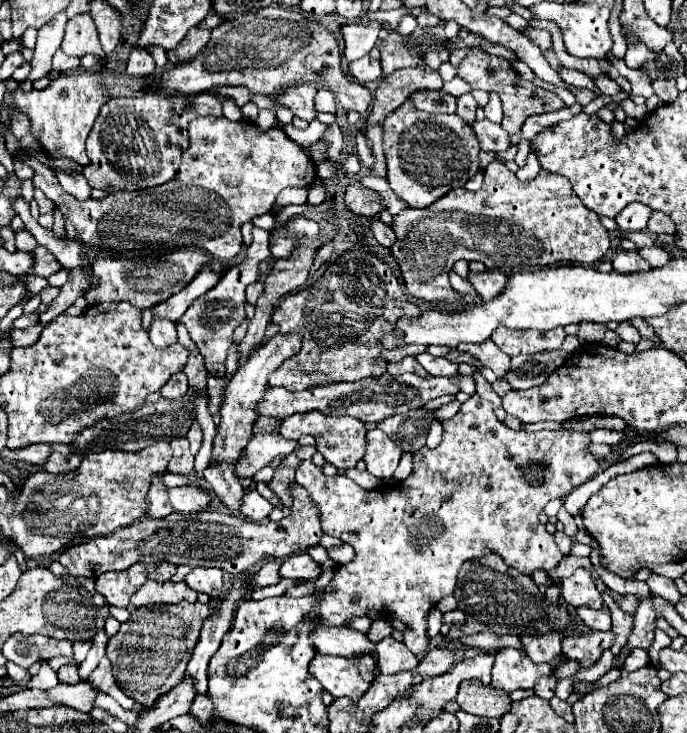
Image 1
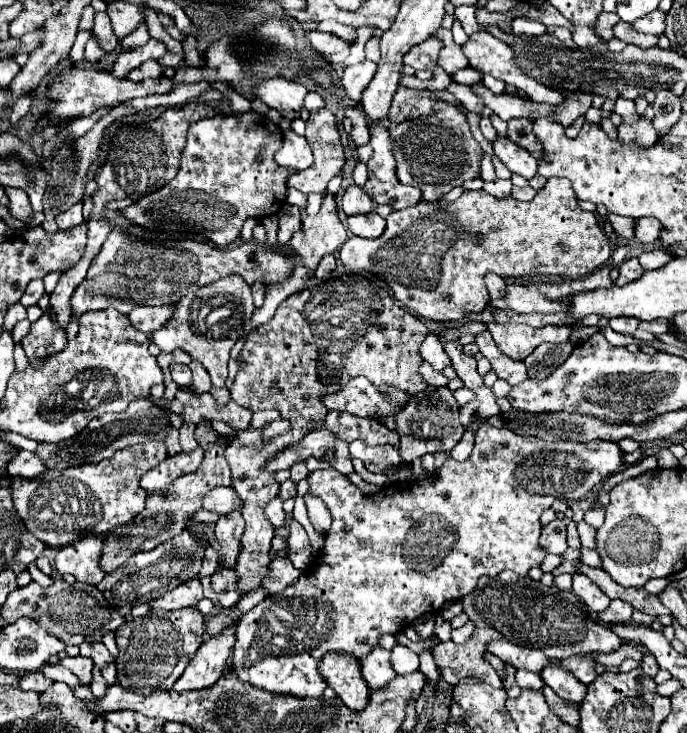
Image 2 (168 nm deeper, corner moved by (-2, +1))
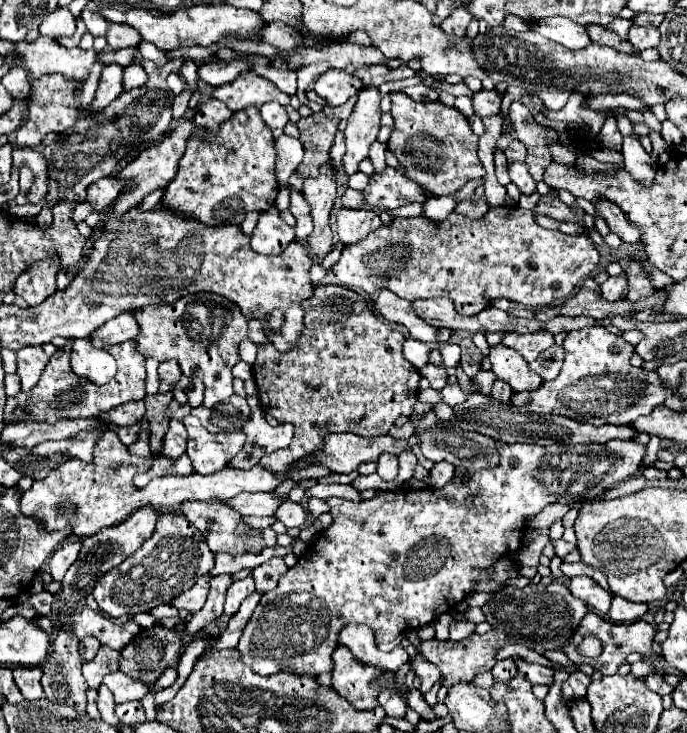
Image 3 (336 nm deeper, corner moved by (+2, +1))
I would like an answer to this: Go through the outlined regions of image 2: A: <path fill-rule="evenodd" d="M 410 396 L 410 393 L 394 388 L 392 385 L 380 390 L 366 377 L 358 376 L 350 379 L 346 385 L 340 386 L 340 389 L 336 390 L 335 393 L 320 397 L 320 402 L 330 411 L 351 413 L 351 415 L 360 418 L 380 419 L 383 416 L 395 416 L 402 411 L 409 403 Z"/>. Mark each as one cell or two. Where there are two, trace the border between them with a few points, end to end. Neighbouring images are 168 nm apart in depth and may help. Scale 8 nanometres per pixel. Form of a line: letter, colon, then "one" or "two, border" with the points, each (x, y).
A: one

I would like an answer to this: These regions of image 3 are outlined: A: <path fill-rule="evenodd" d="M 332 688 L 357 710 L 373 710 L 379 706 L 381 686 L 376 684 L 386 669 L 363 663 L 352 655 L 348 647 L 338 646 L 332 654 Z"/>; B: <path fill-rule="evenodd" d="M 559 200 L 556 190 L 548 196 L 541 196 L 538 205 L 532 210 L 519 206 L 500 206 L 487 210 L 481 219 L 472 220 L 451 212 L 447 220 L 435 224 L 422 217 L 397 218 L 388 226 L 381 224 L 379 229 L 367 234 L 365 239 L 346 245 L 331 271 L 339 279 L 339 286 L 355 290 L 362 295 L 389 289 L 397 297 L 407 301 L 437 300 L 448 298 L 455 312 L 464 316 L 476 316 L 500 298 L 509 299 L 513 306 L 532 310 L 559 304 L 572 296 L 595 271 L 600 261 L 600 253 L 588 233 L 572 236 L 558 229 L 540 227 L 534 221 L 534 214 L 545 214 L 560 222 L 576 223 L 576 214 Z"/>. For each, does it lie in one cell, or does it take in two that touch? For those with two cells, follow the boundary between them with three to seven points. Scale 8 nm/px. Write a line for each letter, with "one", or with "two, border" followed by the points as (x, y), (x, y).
A: one
B: one

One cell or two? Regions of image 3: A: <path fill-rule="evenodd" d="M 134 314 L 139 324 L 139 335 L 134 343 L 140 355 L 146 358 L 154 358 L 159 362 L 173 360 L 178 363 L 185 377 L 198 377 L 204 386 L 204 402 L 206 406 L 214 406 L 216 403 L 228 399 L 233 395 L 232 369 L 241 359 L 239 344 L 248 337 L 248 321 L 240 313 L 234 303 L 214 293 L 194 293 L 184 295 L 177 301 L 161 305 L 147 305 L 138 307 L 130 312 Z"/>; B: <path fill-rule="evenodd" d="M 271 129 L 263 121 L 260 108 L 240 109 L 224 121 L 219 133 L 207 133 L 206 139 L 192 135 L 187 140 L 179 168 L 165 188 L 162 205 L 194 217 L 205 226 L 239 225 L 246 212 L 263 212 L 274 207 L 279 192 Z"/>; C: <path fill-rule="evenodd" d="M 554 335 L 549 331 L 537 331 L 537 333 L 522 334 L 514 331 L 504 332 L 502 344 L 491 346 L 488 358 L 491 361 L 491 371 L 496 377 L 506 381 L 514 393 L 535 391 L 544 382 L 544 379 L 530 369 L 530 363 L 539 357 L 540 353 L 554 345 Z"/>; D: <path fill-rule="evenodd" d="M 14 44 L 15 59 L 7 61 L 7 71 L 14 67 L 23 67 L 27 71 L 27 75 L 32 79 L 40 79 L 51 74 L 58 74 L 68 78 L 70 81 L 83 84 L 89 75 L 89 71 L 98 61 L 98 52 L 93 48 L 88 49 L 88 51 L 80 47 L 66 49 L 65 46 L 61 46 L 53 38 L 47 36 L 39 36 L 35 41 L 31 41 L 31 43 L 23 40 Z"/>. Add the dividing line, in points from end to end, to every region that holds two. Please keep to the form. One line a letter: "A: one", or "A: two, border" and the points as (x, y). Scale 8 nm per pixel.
A: one
B: one
C: two, border (502, 344), (516, 350), (529, 363)
D: one

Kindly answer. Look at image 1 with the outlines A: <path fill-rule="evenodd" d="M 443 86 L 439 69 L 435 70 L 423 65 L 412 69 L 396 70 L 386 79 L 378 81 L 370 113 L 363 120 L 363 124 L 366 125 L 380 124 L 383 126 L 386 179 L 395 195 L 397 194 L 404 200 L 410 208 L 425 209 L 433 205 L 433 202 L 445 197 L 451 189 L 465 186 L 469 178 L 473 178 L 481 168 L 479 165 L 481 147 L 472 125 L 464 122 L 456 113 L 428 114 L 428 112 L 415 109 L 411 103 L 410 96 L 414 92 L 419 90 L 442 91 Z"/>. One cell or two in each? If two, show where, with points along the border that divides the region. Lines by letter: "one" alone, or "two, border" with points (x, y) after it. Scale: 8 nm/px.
A: two, border (409, 99), (394, 109), (381, 122), (382, 124)

